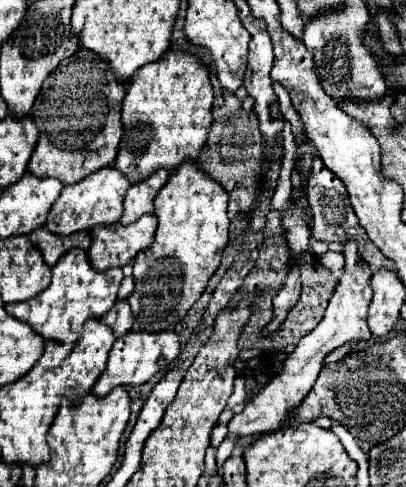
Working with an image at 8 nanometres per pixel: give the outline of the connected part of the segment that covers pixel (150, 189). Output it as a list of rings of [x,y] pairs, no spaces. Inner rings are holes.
[[[157,171],[155,175],[151,175],[151,179],[129,187],[127,197],[125,197],[125,213],[121,217],[121,223],[129,225],[129,223],[135,223],[139,219],[139,215],[153,213],[155,211],[153,199],[159,193],[159,189],[167,183],[167,179],[169,179],[167,171]]]

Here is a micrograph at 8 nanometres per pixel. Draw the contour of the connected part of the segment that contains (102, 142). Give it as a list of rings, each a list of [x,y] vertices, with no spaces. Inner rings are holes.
[[[79,49],[71,59],[65,59],[55,73],[51,73],[37,97],[31,117],[39,129],[39,141],[29,161],[29,173],[35,177],[55,177],[63,185],[73,185],[85,179],[87,175],[111,165],[117,155],[117,147],[123,135],[121,123],[121,103],[125,97],[125,85],[115,81],[115,75],[107,61],[99,59],[99,55],[91,51]]]

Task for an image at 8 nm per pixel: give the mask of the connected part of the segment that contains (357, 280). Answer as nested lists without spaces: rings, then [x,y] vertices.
[[[345,243],[343,247],[345,247],[345,273],[341,277],[341,283],[339,283],[333,299],[329,301],[325,317],[309,335],[305,335],[299,341],[295,351],[285,359],[283,369],[265,385],[265,389],[259,395],[255,395],[249,401],[249,405],[243,409],[243,413],[235,415],[231,419],[231,423],[227,425],[229,431],[239,433],[239,443],[245,441],[245,437],[263,435],[269,429],[273,429],[273,431],[281,429],[287,423],[291,409],[295,409],[305,399],[305,395],[311,391],[317,375],[321,373],[323,361],[331,351],[335,351],[337,347],[345,345],[351,339],[359,339],[359,337],[371,339],[371,333],[367,331],[367,307],[373,297],[373,291],[369,285],[371,269],[367,267],[367,263],[361,261],[361,257],[357,257],[357,243]]]

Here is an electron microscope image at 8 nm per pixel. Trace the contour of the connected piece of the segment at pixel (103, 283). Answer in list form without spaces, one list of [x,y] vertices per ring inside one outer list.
[[[69,251],[59,259],[59,263],[53,267],[53,281],[51,285],[37,297],[21,303],[5,305],[5,311],[27,323],[37,335],[41,335],[45,341],[59,341],[59,343],[77,343],[79,337],[83,337],[85,323],[89,319],[101,319],[117,301],[117,289],[123,279],[121,269],[111,269],[97,273],[85,251]]]

